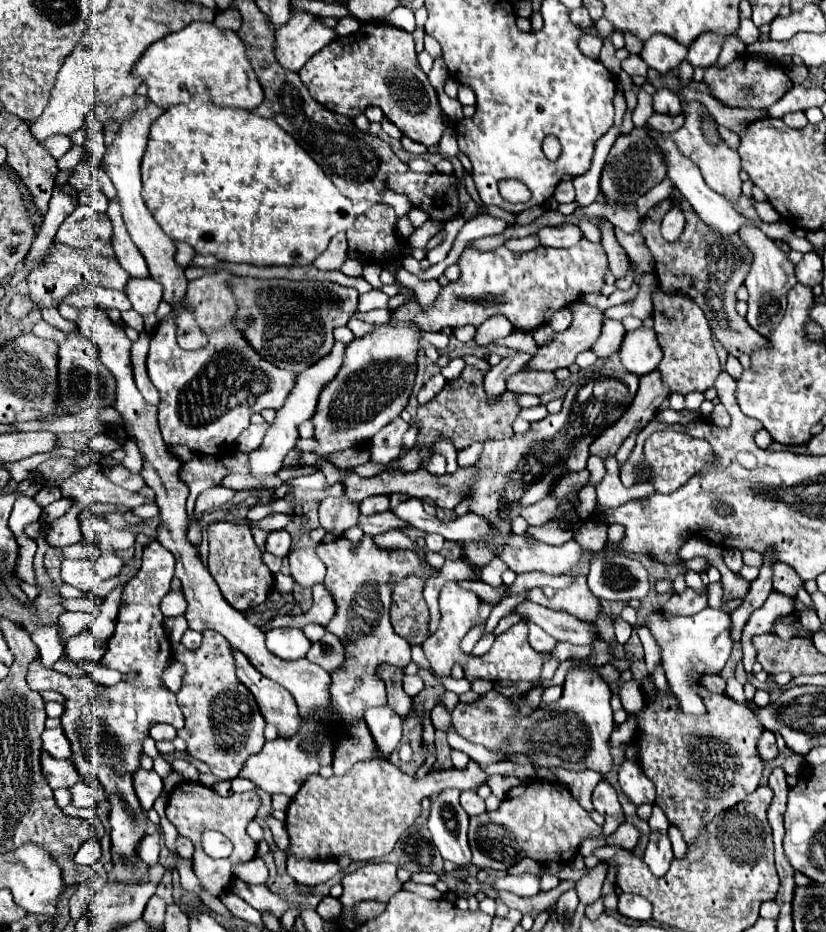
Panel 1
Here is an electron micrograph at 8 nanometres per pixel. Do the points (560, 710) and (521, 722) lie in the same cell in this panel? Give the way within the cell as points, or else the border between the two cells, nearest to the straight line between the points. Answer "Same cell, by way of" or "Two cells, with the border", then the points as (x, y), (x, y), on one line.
Same cell, by way of (543, 725)

